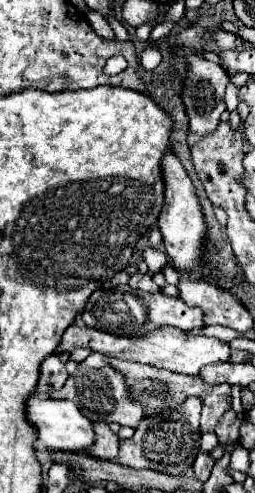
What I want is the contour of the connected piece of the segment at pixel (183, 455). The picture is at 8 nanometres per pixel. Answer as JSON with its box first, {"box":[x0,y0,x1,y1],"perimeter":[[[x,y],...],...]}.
{"box":[116,399,200,475],"perimeter":[[[190,399],[172,409],[170,413],[158,413],[144,417],[130,439],[120,441],[116,461],[132,469],[154,469],[168,475],[182,475],[192,467],[200,451],[200,399]]]}

